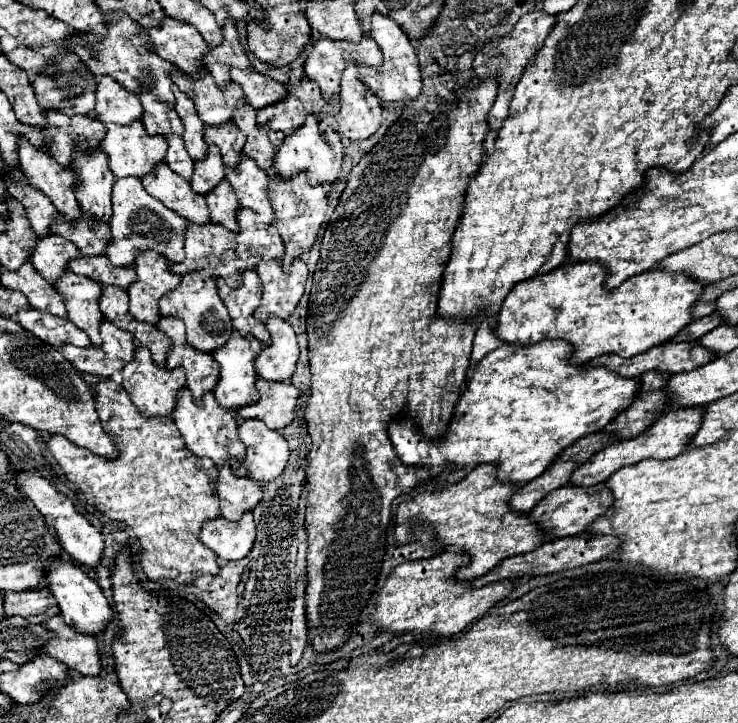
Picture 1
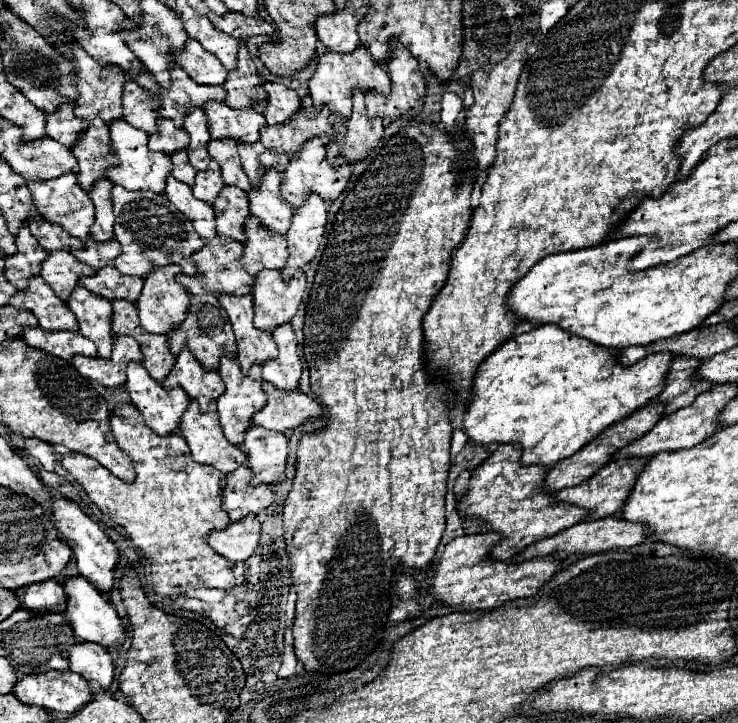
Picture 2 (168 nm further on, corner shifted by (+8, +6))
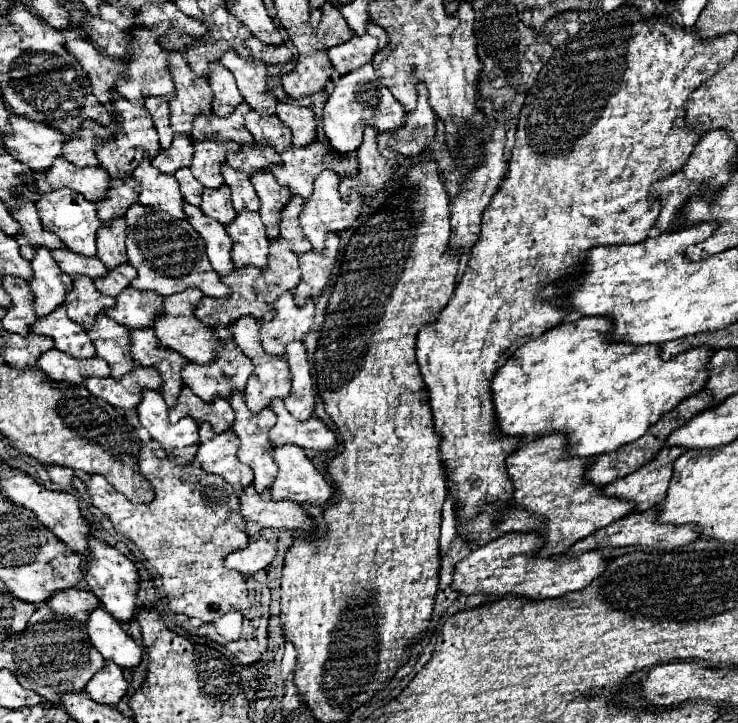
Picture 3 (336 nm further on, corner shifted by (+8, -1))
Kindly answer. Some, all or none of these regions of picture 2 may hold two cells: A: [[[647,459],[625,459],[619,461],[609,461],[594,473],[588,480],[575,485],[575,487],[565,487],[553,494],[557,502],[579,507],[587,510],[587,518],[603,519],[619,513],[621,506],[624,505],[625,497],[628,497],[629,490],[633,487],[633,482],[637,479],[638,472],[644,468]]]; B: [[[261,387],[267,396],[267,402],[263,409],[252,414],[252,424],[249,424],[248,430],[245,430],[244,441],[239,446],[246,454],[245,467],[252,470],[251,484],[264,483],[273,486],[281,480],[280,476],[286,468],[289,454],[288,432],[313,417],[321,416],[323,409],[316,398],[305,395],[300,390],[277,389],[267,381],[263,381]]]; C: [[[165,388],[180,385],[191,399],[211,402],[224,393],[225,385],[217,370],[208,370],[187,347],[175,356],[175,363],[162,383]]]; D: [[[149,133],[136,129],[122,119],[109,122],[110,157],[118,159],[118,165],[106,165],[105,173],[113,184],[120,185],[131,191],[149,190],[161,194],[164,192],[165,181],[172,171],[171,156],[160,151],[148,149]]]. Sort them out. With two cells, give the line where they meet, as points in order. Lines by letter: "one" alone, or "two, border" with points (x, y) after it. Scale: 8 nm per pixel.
A: one
B: two, border (252, 424), (260, 424), (265, 428), (287, 433)
C: one
D: one

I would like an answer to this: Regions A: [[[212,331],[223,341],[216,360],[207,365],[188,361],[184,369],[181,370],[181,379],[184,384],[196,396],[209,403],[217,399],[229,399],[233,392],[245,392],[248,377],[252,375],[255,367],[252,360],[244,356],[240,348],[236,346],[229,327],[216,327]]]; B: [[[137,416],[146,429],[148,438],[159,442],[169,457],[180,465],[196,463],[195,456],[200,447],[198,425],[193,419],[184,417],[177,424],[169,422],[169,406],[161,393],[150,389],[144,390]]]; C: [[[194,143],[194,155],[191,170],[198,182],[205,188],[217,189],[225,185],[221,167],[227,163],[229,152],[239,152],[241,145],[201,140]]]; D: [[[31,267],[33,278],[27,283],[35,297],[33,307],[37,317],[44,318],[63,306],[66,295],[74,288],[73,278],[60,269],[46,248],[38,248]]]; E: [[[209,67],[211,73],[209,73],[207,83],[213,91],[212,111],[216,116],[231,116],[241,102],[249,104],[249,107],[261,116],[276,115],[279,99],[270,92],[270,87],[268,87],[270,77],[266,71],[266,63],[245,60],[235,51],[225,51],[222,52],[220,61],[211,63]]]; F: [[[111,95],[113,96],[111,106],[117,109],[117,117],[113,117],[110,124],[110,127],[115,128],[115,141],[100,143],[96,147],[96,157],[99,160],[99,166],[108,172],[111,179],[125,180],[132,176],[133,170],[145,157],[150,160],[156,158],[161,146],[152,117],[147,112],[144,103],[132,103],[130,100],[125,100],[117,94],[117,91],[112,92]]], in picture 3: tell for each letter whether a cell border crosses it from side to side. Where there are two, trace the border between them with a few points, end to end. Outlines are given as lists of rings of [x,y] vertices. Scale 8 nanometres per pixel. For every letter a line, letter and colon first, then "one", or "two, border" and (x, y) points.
A: one
B: one
C: one
D: one
E: two, border (218, 61), (231, 73), (237, 90), (245, 101)
F: one

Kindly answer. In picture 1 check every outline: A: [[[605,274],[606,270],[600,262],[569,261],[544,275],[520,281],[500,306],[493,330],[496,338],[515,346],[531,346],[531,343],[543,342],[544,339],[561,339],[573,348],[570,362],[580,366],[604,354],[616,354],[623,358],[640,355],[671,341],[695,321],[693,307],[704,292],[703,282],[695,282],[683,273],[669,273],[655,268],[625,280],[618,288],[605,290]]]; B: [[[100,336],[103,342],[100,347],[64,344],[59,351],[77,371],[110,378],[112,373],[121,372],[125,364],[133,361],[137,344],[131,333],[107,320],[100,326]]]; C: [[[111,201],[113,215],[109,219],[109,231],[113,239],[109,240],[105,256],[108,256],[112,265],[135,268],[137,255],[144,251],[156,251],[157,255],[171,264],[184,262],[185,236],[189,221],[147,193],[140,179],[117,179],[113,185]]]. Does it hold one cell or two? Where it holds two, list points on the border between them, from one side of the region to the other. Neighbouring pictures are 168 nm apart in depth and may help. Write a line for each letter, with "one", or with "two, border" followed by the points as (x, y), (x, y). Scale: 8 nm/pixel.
A: one
B: one
C: one

